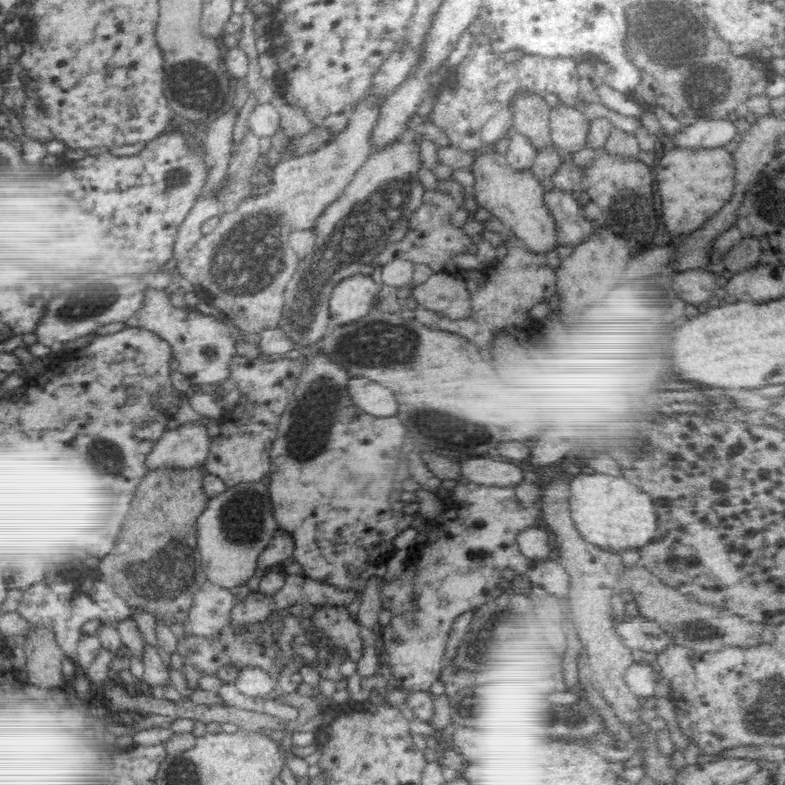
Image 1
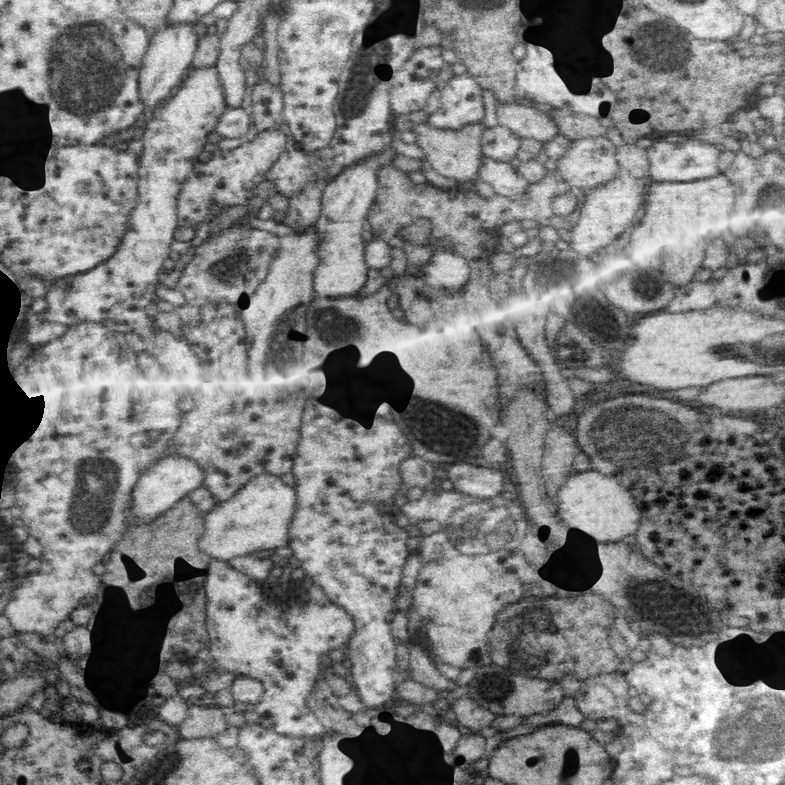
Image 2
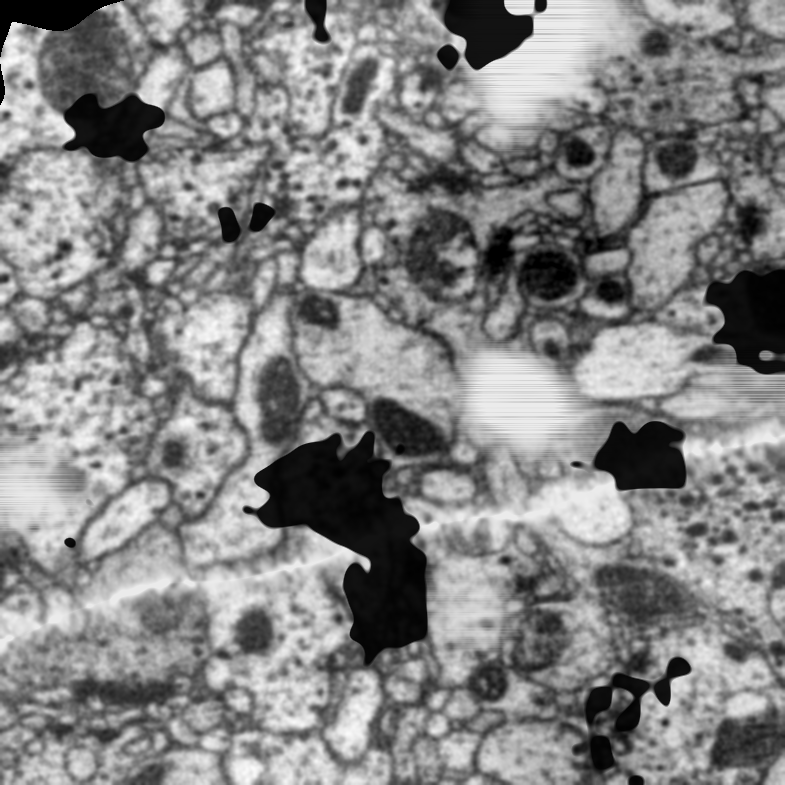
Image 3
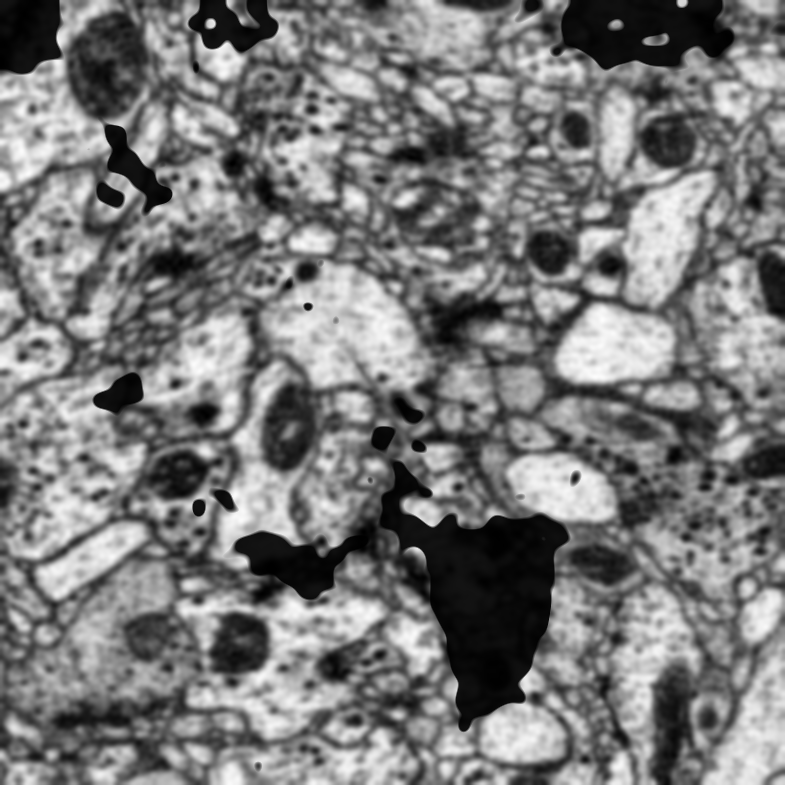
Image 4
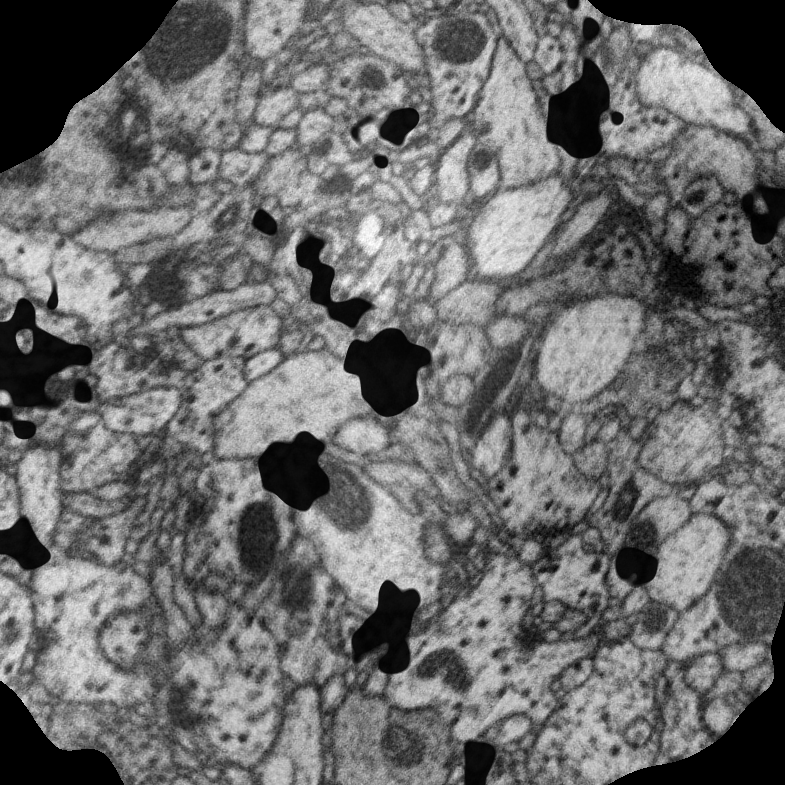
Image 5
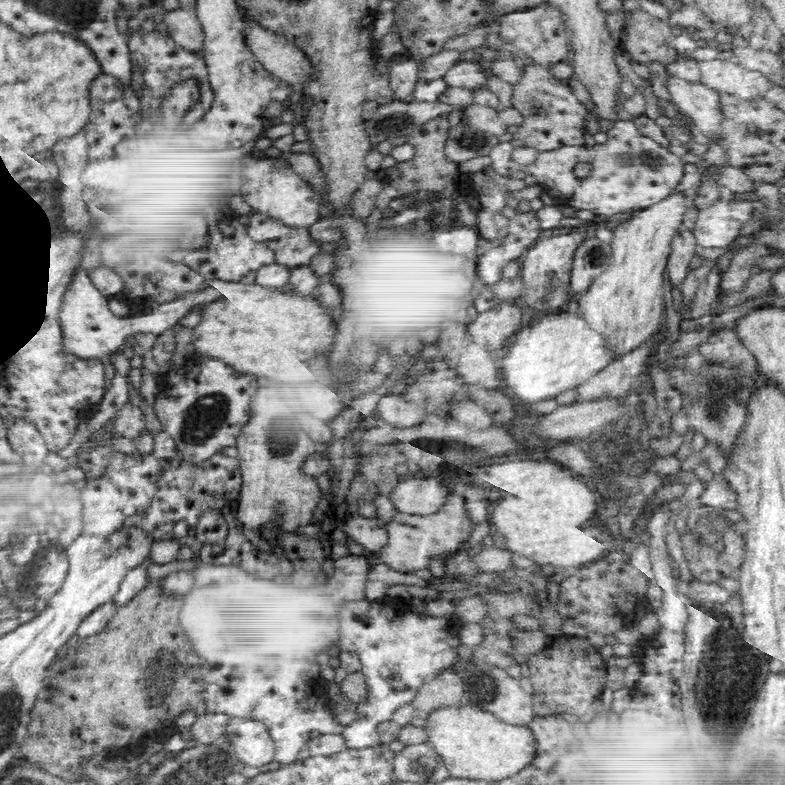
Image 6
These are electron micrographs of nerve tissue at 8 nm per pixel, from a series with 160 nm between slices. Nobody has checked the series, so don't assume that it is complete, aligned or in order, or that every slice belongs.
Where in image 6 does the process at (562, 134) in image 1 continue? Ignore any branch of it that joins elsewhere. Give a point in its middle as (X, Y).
(469, 75)

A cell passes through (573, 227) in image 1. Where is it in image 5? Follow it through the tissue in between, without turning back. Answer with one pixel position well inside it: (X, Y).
(236, 165)

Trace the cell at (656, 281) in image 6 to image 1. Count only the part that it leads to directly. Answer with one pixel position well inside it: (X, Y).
(693, 187)

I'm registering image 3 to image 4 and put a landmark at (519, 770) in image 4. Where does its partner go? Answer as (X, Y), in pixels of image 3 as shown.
(511, 781)

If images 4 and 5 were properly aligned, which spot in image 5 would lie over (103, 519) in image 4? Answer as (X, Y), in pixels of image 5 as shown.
(279, 684)

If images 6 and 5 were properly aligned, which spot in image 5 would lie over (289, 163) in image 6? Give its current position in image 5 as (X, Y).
(184, 300)

